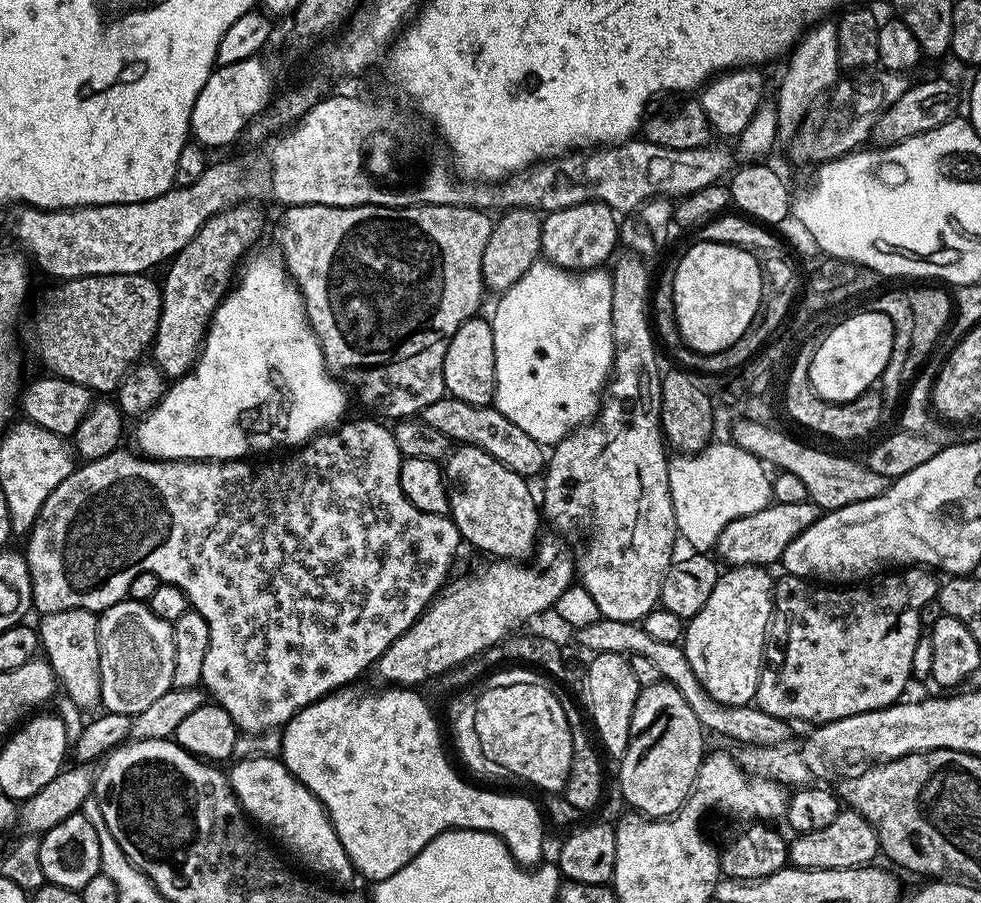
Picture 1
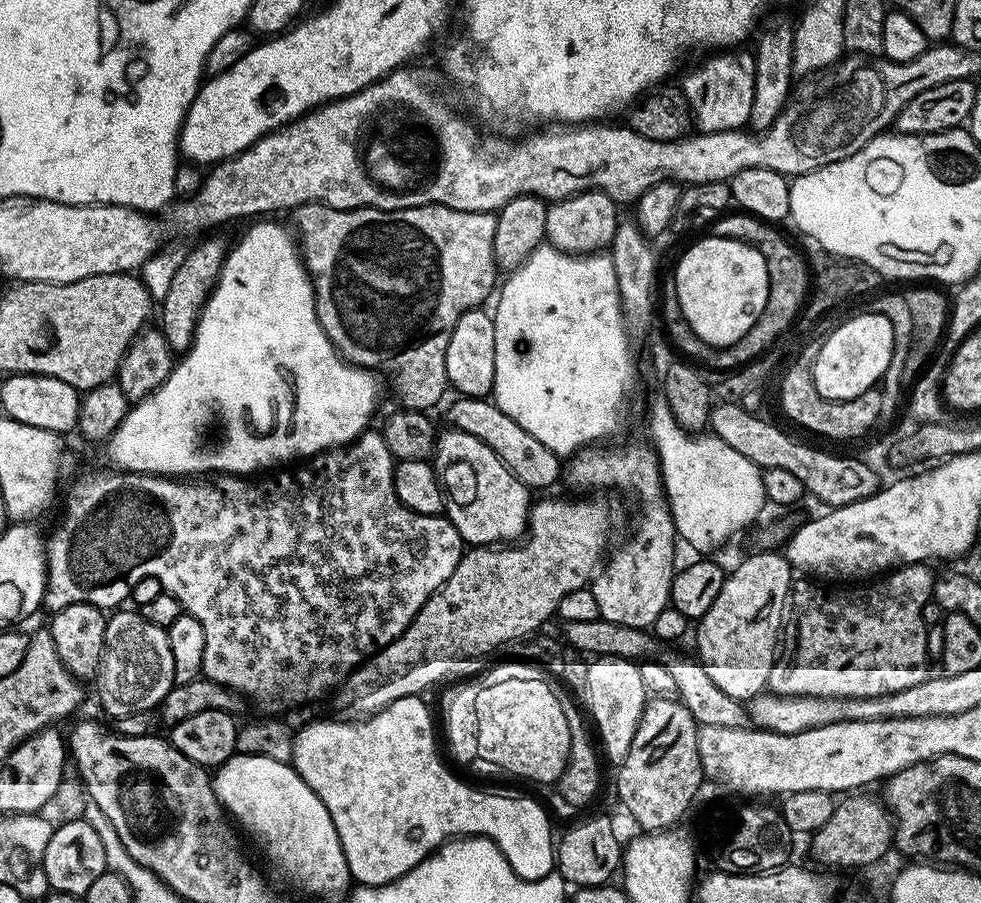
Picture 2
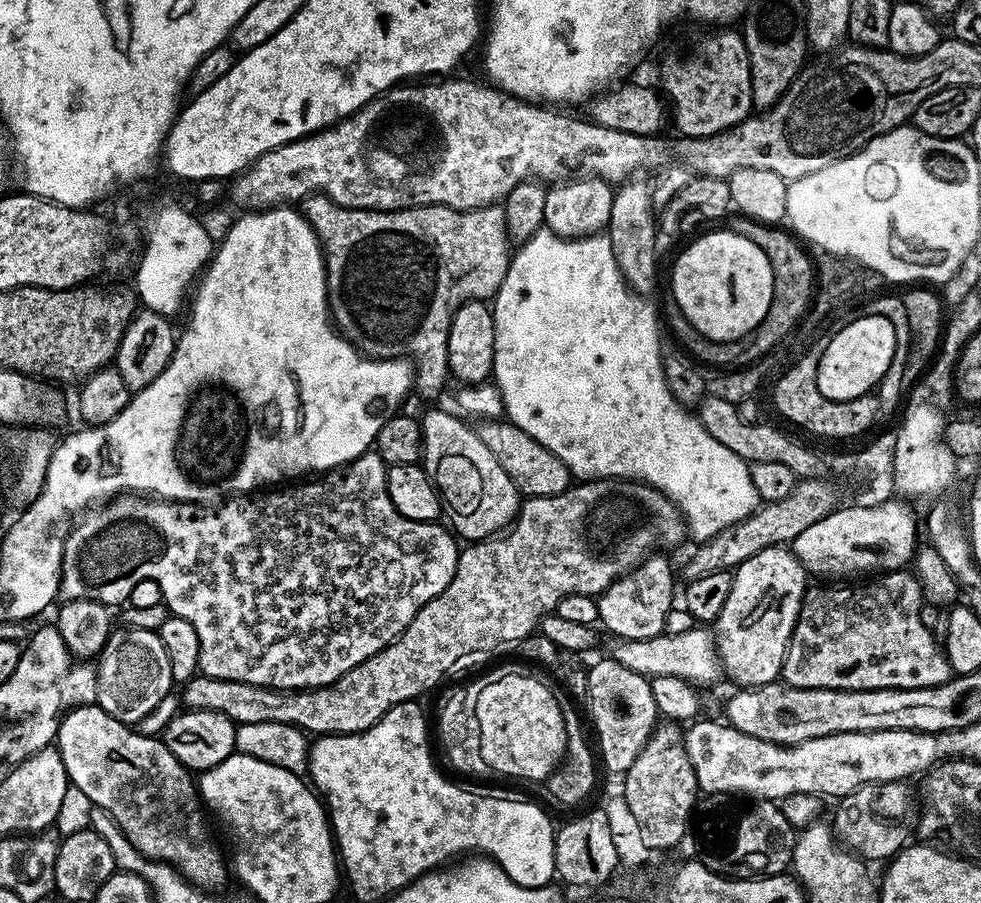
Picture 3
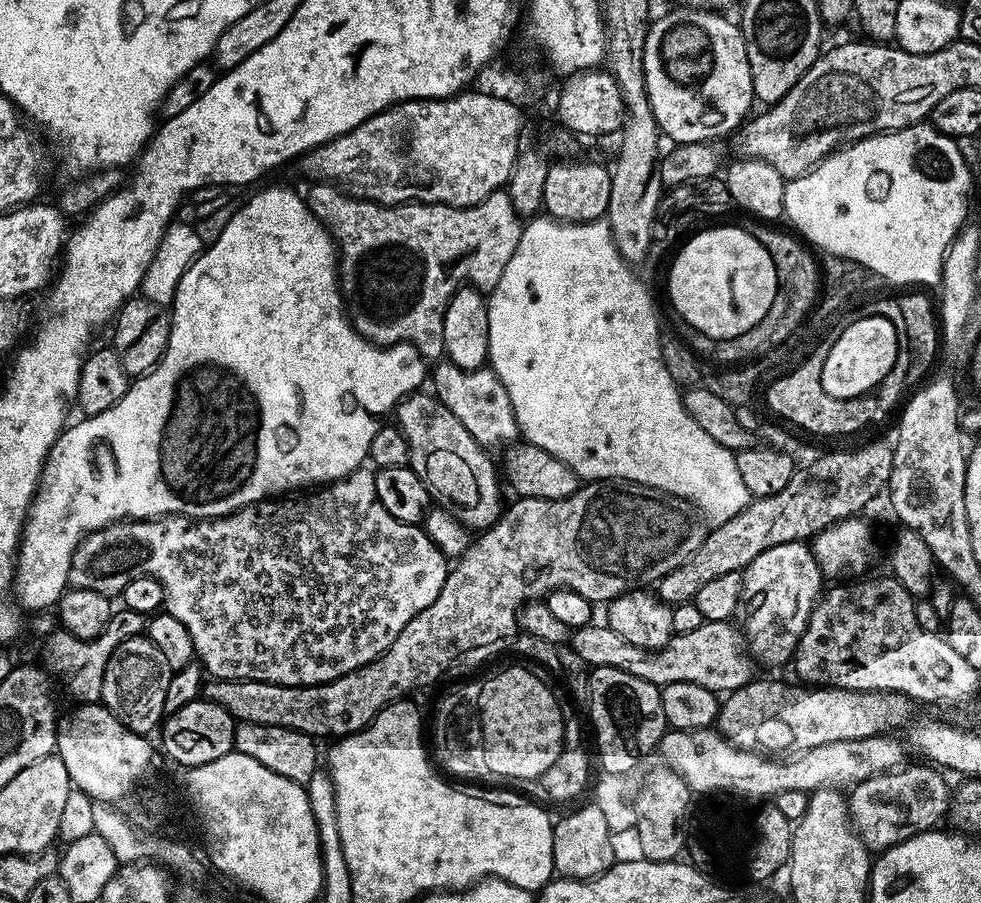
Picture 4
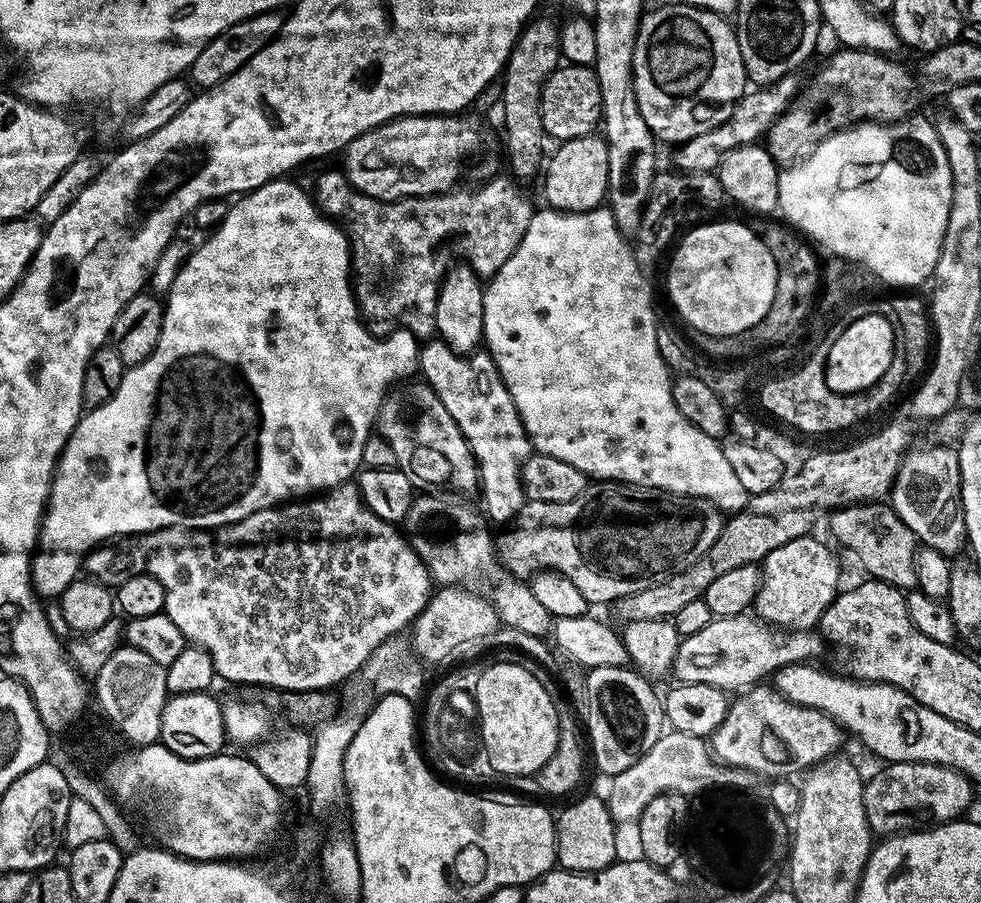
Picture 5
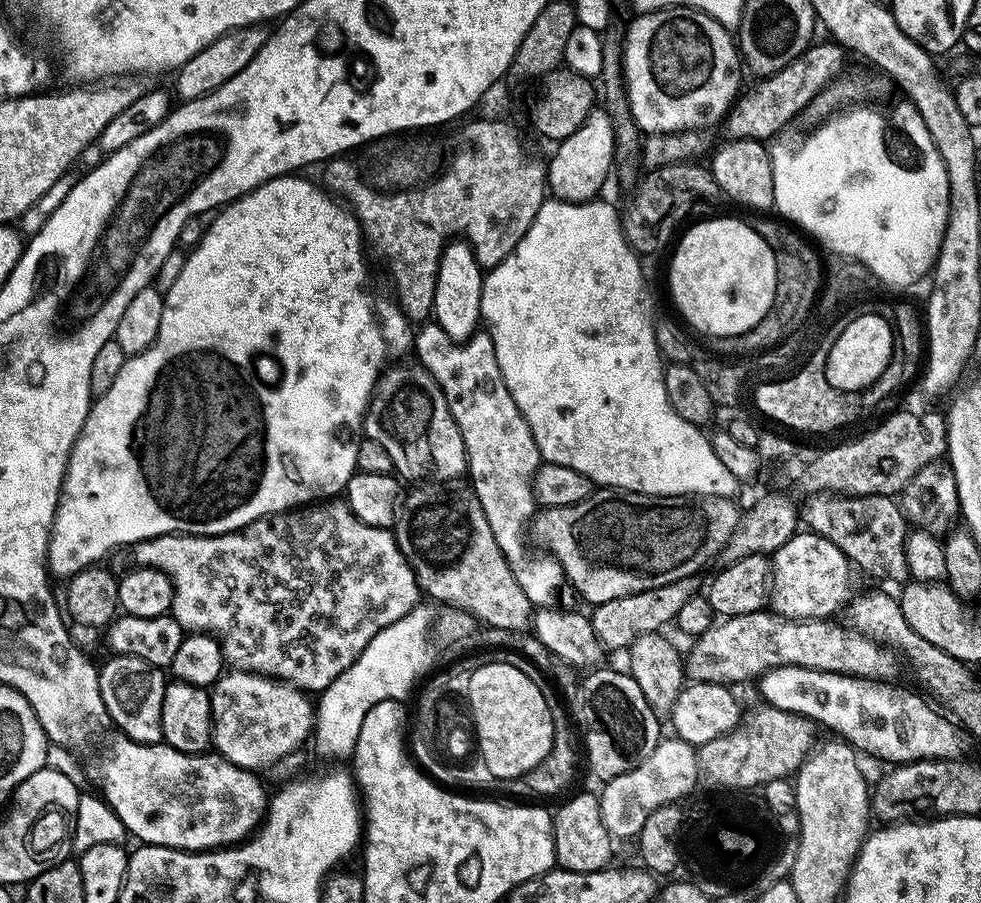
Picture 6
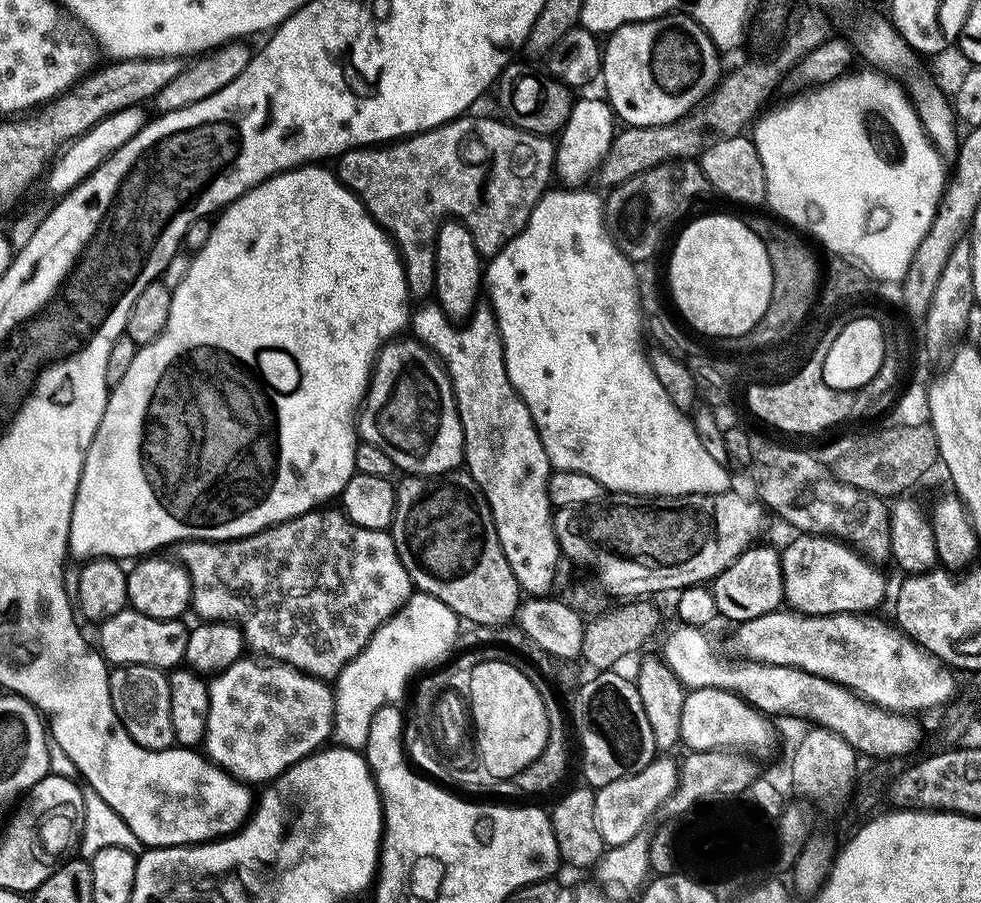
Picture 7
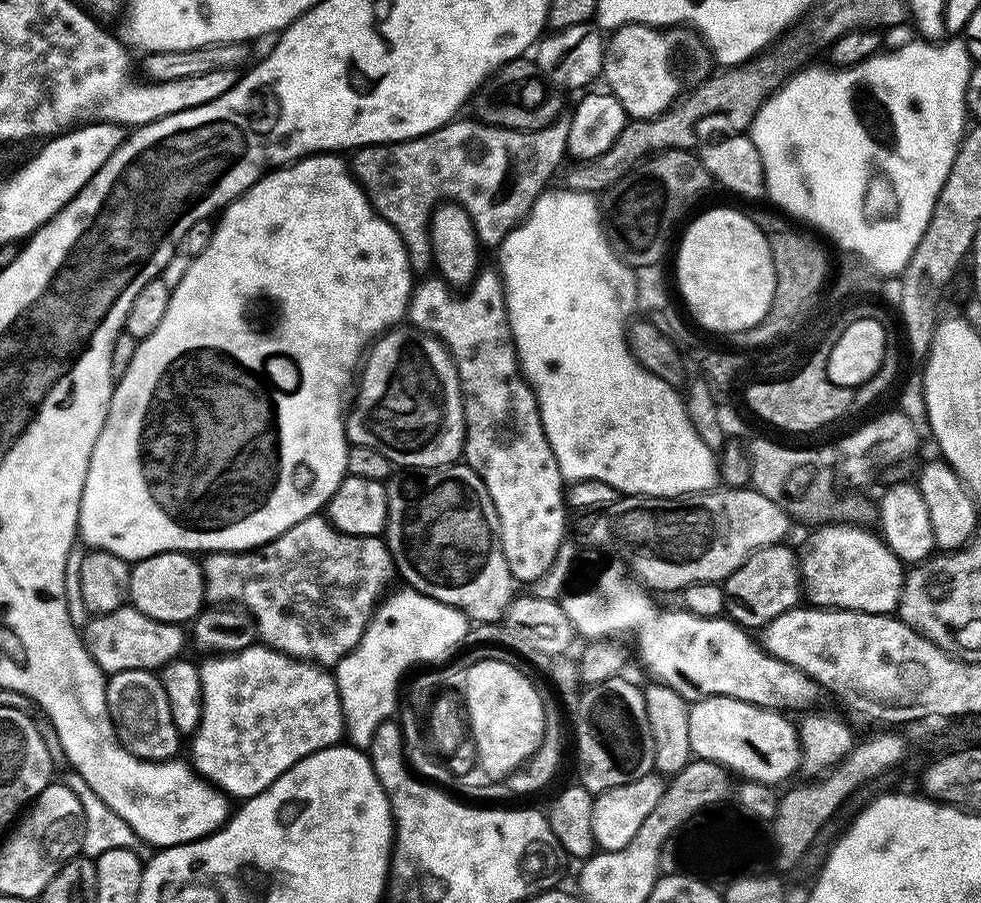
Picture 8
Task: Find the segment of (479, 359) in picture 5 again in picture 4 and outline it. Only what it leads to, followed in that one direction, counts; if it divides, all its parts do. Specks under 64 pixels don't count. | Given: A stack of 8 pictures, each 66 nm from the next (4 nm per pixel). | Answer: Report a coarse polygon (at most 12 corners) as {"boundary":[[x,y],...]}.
{"boundary":[[491,367],[431,369],[431,391],[485,450],[511,445],[510,394]]}

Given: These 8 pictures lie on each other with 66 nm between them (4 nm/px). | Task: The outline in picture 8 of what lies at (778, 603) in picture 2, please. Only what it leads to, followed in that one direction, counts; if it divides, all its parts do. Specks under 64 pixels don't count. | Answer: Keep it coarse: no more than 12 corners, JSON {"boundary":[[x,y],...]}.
{"boundary":[[827,523],[798,552],[817,608],[892,614],[905,565],[879,535]]}

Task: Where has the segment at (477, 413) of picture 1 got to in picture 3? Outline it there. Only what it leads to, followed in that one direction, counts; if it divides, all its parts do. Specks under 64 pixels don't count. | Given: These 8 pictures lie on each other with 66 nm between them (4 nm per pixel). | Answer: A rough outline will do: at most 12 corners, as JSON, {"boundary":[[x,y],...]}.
{"boundary":[[509,420],[479,437],[523,497],[562,493],[567,466]]}

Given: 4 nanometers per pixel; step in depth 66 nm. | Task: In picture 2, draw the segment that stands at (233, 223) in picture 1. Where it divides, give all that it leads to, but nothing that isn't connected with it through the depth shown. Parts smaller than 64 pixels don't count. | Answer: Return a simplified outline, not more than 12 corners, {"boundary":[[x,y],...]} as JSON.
{"boundary":[[204,240],[158,308],[173,353],[192,347],[200,309],[220,277],[229,241]]}

